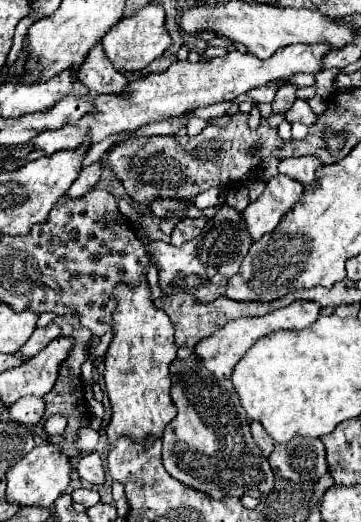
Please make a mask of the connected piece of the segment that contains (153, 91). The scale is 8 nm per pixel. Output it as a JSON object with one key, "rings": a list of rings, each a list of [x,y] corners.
{"rings":[[[288,45],[278,49],[270,59],[258,59],[252,53],[230,51],[224,57],[216,57],[210,61],[176,61],[170,65],[166,73],[152,73],[150,77],[134,77],[130,81],[128,93],[124,95],[96,95],[94,111],[86,113],[80,121],[72,121],[62,129],[46,129],[28,141],[30,151],[42,151],[44,155],[52,155],[64,149],[76,149],[86,135],[92,137],[94,143],[102,141],[108,135],[122,131],[136,131],[138,127],[150,121],[164,121],[170,117],[178,117],[186,111],[194,111],[198,107],[208,107],[222,101],[232,101],[238,95],[260,87],[274,79],[288,79],[296,73],[318,73],[322,69],[322,59],[330,51],[330,45]]]}

